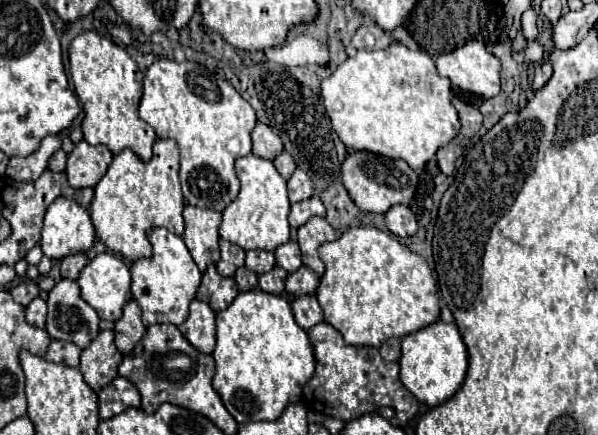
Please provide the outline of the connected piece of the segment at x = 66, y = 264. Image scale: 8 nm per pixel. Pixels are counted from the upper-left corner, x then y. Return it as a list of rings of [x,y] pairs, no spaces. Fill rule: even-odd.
[[[73,253],[61,259],[61,275],[65,279],[77,279],[79,271],[87,265],[87,253]]]

